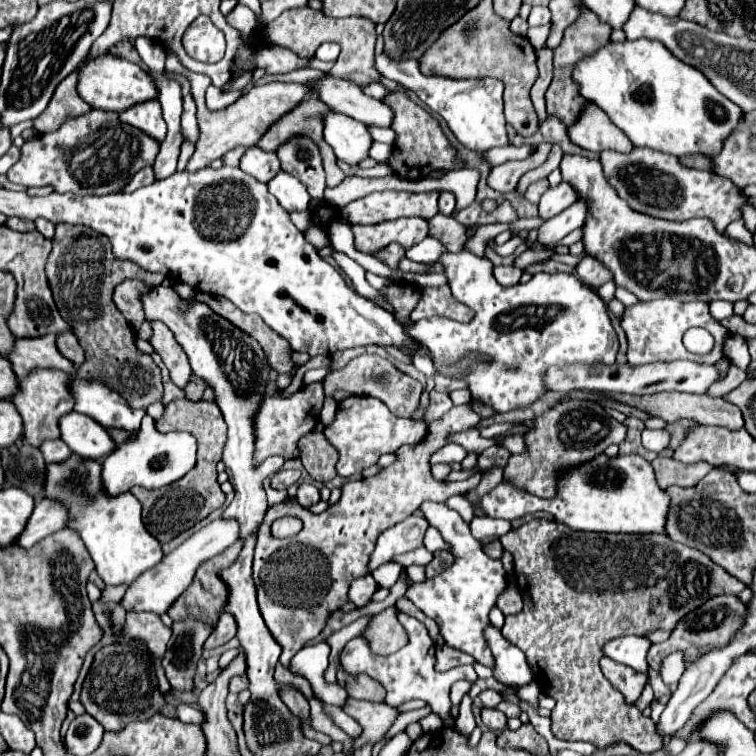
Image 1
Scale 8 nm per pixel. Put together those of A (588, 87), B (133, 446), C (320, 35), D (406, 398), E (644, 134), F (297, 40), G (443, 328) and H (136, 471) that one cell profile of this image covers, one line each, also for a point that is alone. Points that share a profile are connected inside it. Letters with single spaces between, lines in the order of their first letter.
A E
B H
C F
D
G

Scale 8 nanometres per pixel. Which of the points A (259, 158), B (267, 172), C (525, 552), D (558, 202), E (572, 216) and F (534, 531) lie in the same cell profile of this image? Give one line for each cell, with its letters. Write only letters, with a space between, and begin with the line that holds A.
A B
C F
D
E

